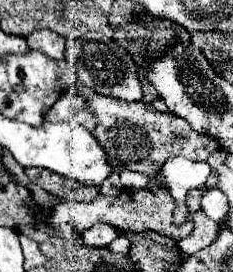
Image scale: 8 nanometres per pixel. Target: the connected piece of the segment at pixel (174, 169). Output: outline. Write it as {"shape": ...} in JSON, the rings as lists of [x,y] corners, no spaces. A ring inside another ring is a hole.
{"shape":[[[172,157],[164,163],[158,179],[166,187],[166,191],[176,199],[176,209],[174,209],[176,225],[182,225],[188,221],[186,193],[190,189],[204,189],[208,175],[210,175],[210,165],[202,161],[190,161],[186,157]]]}

